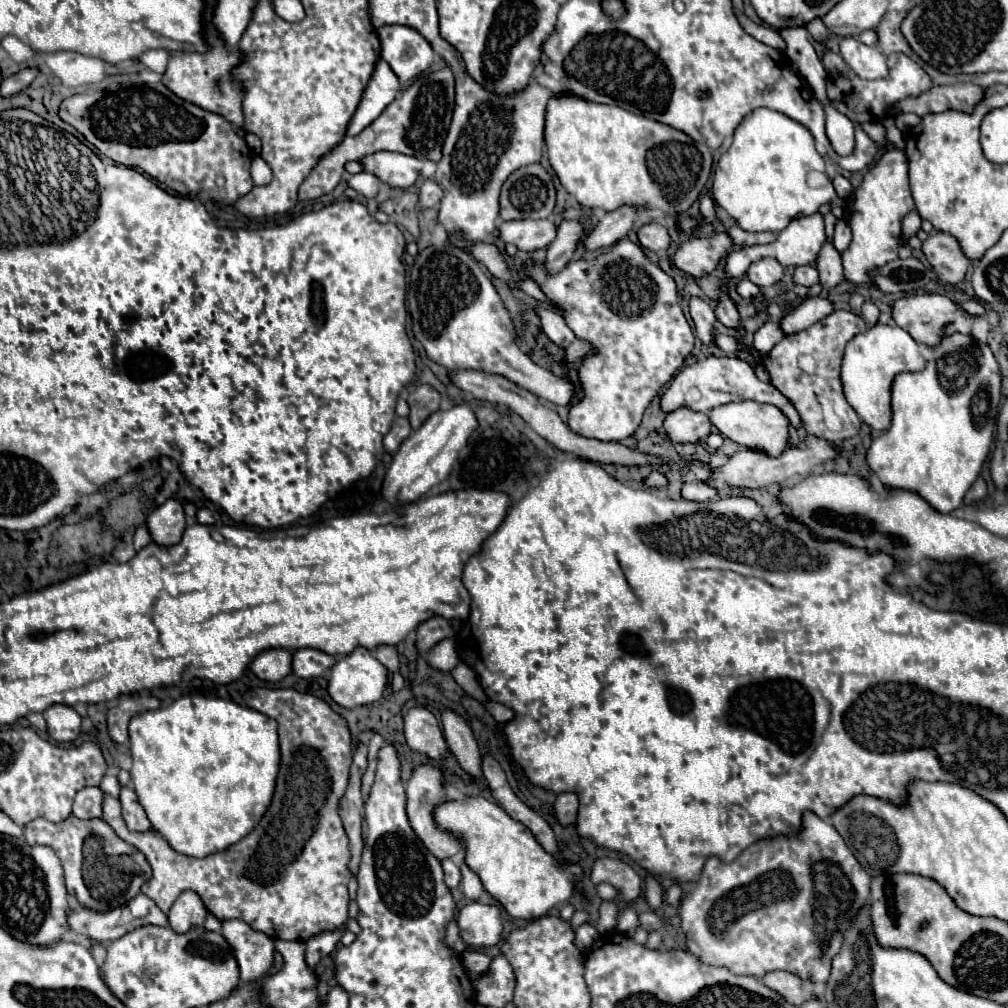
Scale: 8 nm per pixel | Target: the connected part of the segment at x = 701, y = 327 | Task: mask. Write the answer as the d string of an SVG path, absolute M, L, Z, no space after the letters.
M690 298L690 316L696 326L696 336L702 340L704 346L714 344L714 322L716 314L714 310L700 298Z

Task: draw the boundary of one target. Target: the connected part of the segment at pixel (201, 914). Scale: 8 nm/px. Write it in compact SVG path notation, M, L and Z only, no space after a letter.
M182 892L168 912L168 922L174 932L188 932L192 926L202 926L208 910L196 892Z

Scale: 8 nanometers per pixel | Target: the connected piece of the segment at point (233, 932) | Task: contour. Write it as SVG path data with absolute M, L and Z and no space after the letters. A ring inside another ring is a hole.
M224 920L222 934L234 948L242 982L260 982L274 966L274 940L240 920Z

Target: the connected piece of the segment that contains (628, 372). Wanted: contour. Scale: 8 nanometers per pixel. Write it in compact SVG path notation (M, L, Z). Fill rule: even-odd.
M628 238L616 242L606 252L598 254L592 260L578 260L566 264L566 268L554 276L544 272L544 266L536 266L528 272L532 280L540 286L550 302L560 310L568 328L582 340L588 340L594 352L582 356L578 368L578 380L582 396L572 402L568 414L568 426L572 432L596 438L604 442L620 442L634 434L642 414L650 400L662 390L662 386L674 376L674 372L684 364L686 356L694 348L694 332L686 322L680 300L678 286L672 276L668 276L658 264L654 264L638 244ZM592 268L600 270L600 282L592 284L588 274Z

